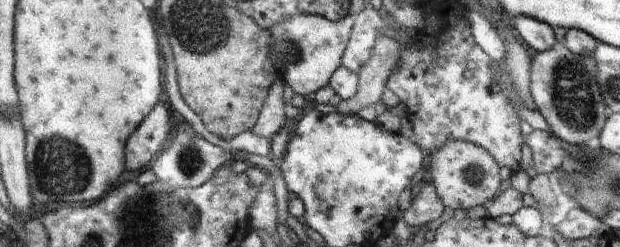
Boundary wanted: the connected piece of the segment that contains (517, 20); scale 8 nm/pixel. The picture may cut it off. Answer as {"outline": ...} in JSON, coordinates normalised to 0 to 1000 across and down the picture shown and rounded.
{"outline":[[[837,65],[823,73],[821,85],[835,154],[856,211],[885,206],[895,190],[898,166],[892,113],[877,85]]]}

